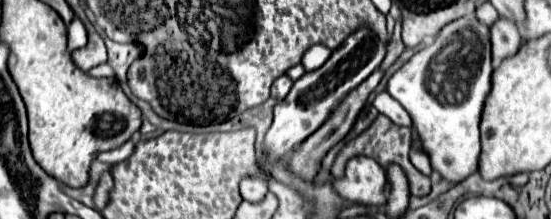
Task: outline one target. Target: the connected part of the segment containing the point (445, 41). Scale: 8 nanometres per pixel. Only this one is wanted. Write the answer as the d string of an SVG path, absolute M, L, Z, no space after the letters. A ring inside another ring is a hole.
M455 19L445 25L435 41L421 51L417 51L397 73L391 75L387 91L395 97L405 111L411 115L413 125L421 137L423 149L431 159L431 167L441 173L443 179L451 183L461 183L471 173L477 171L477 159L481 153L479 147L479 121L485 97L491 85L491 45L489 45L489 27L477 19Z

